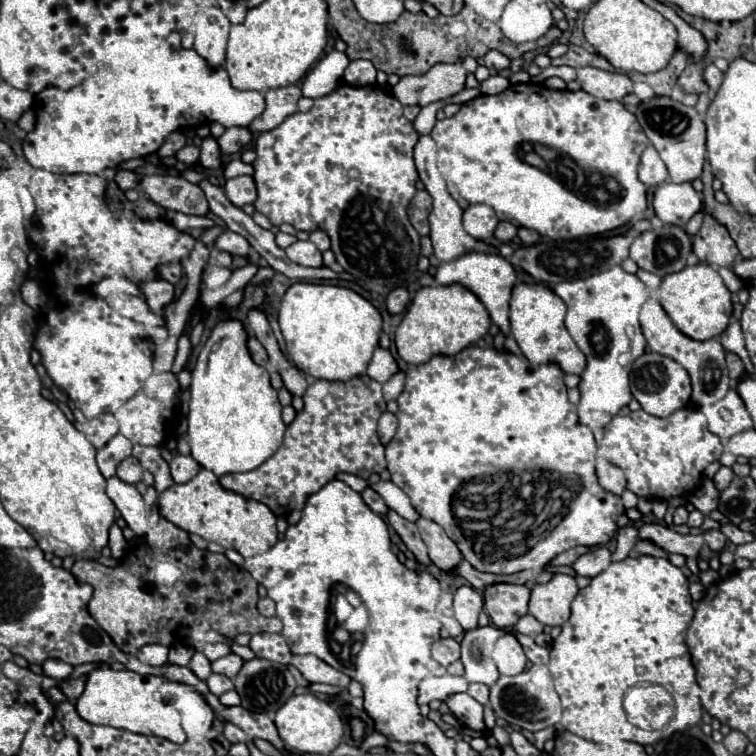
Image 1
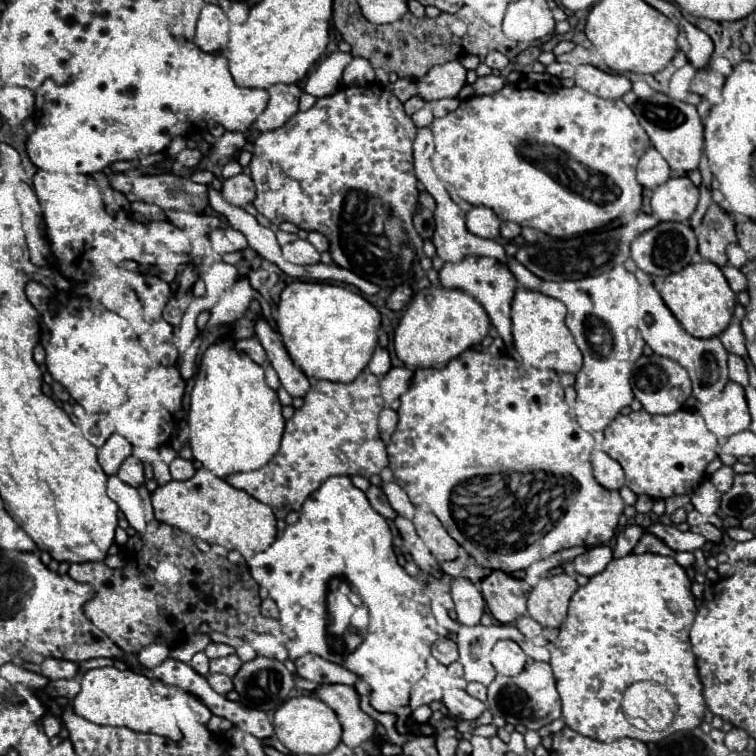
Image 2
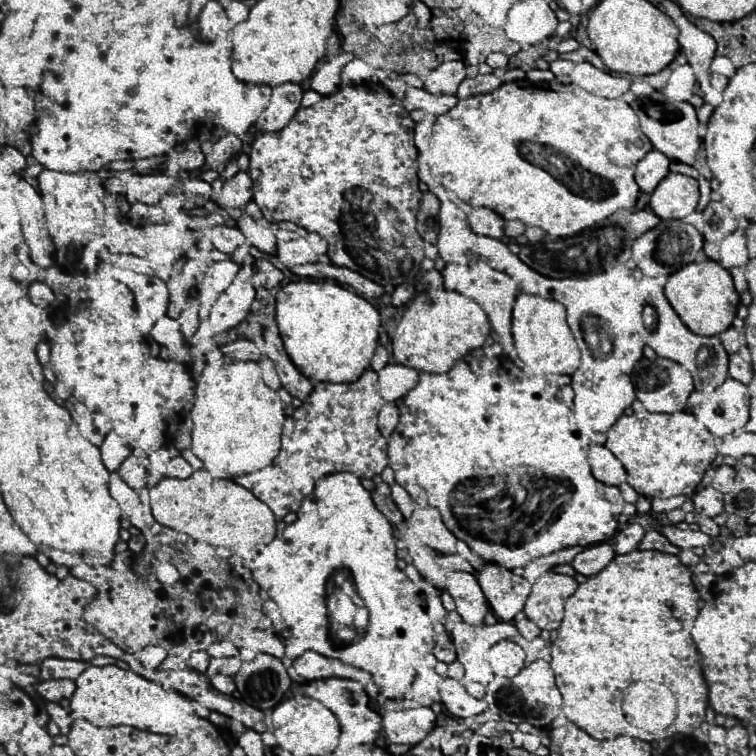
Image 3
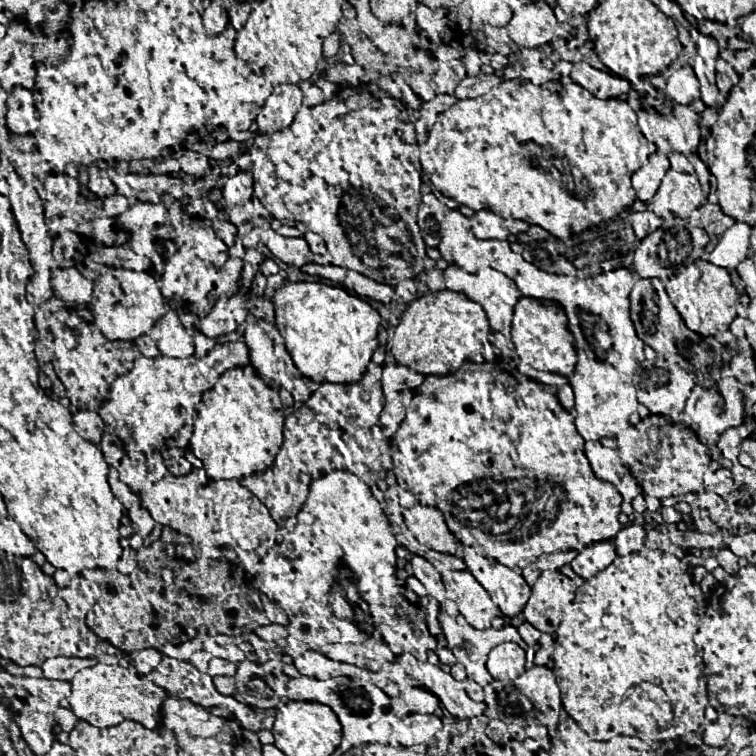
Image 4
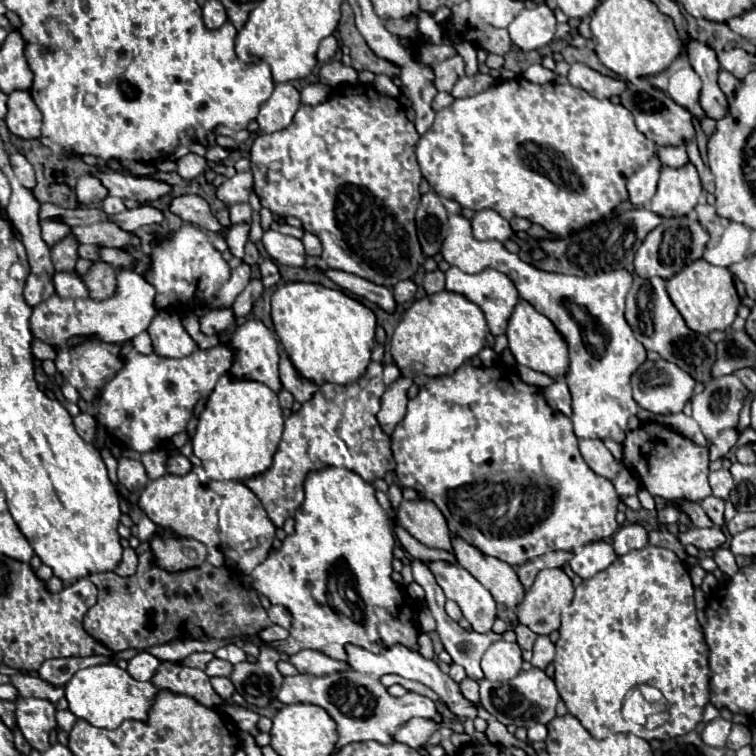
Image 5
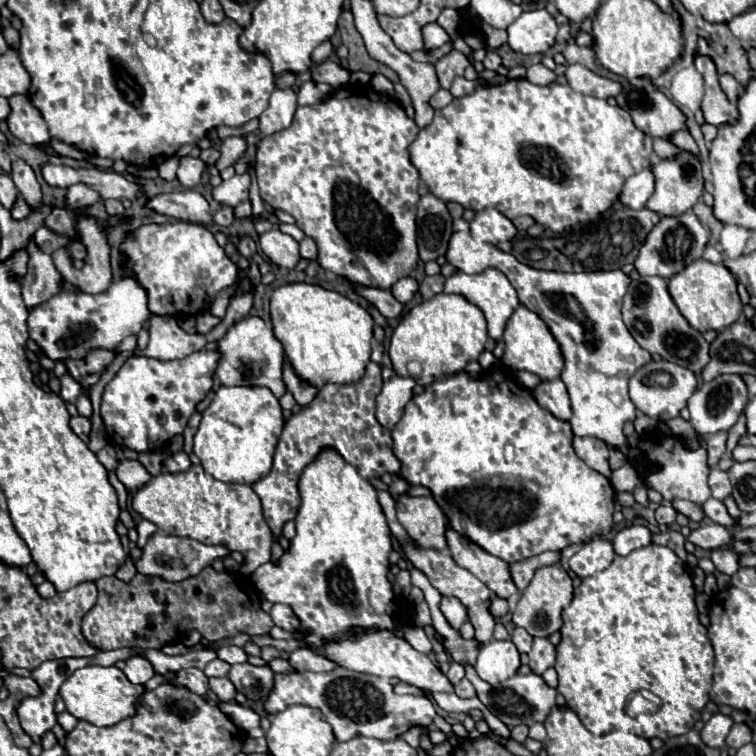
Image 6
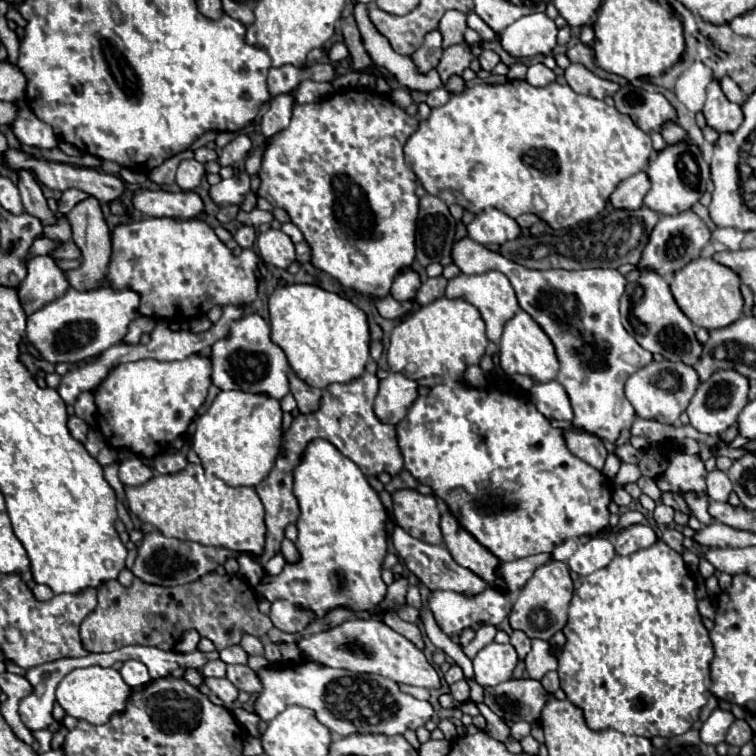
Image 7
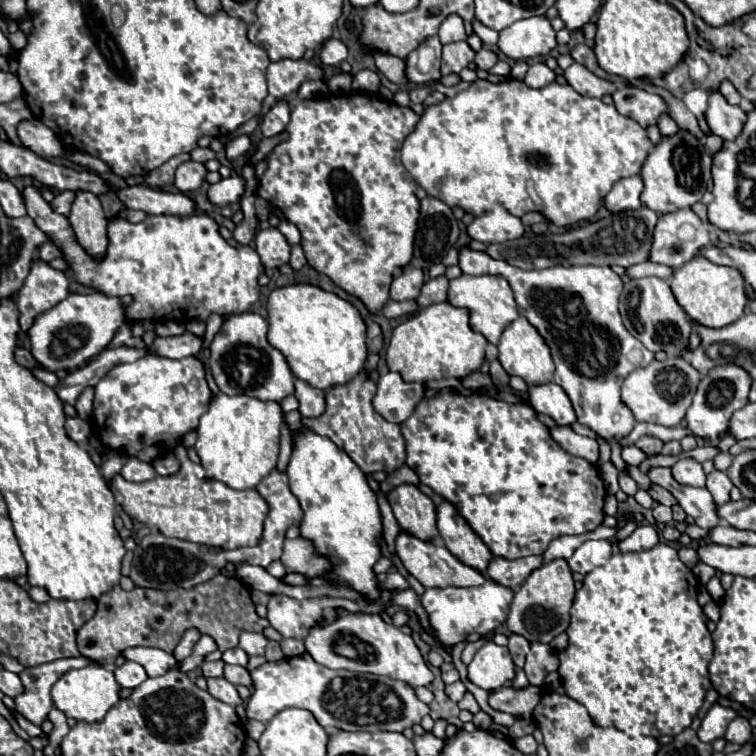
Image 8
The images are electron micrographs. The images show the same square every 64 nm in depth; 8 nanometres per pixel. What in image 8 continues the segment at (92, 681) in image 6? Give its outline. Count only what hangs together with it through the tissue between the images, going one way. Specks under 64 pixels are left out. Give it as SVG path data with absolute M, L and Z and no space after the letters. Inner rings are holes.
M90 664L80 670L66 672L54 686L52 686L52 700L58 710L62 710L68 718L84 720L84 722L100 722L106 712L120 702L120 684L110 668Z

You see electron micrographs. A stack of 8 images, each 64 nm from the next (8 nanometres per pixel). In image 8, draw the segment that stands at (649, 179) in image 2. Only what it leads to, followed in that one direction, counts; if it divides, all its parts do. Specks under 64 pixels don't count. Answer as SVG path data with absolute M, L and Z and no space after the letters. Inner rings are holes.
M628 176L614 184L610 194L604 198L604 204L610 212L622 212L622 210L638 210L642 206L640 192L644 190L644 182L640 176Z

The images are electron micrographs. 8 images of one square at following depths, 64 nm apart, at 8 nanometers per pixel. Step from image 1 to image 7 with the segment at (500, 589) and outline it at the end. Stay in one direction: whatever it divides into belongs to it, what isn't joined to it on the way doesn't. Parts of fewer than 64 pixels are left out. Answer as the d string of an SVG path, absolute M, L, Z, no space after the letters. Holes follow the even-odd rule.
M450 512L442 514L440 528L448 552L452 552L452 558L460 566L476 572L488 586L504 588L504 580L496 576L496 564L500 564L500 560L496 560L496 556L492 556L492 552L488 552L474 536L462 530Z

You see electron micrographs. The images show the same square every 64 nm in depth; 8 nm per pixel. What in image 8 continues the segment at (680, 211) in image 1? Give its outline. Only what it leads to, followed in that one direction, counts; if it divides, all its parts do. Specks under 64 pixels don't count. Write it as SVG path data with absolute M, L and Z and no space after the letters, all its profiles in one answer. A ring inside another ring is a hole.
M680 130L670 138L662 138L662 142L654 146L654 150L648 154L642 166L640 174L644 180L644 192L640 196L642 204L646 204L650 210L658 214L670 214L694 206L696 202L702 200L702 194L706 192L706 184L710 180L710 166L712 158L704 152L702 144L692 134Z

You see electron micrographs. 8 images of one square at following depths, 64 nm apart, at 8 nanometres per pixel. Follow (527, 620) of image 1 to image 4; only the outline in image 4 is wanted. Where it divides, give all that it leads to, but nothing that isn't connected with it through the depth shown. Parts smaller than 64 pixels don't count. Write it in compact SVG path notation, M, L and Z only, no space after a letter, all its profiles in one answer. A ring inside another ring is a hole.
M518 622L516 624L516 628L518 628L518 632L520 632L520 636L522 636L522 640L528 644L528 646L532 646L538 638L540 638L540 632L536 630L536 628L532 628L528 622Z

